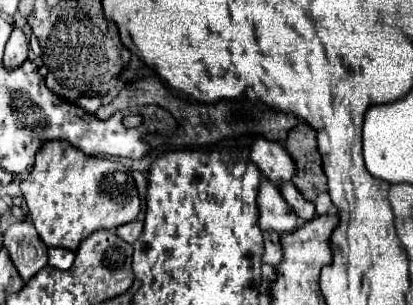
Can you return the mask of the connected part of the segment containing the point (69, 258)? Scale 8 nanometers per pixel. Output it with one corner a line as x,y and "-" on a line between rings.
49,248
49,266
57,268
57,270
69,270
73,260
75,260
75,252
61,250
61,248
57,248
57,250

